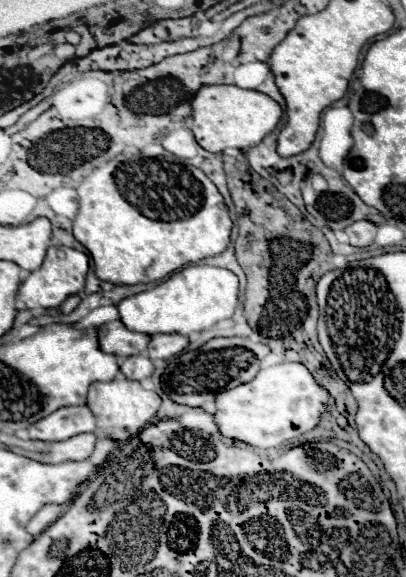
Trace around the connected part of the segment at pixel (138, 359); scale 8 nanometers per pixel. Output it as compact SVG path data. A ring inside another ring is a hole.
M128 356L120 364L120 372L130 380L144 380L152 376L154 362L148 356Z

